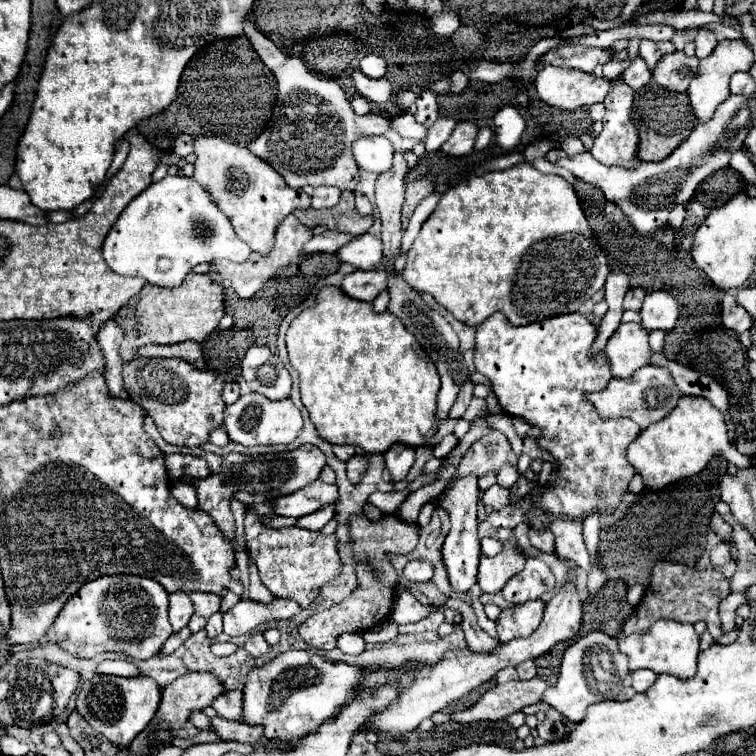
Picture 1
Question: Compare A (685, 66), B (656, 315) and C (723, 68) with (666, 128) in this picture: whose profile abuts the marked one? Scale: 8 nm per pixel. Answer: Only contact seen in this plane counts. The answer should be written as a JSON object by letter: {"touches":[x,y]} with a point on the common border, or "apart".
{"A":{"touches":[666,88]},"B":"apart","C":{"touches":[691,107]}}

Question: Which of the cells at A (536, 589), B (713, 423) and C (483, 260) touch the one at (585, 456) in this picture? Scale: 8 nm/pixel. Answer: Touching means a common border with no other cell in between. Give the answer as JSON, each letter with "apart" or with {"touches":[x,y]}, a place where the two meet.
{"A":"apart","B":{"touches":[626,452]},"C":{"touches":[527,323]}}

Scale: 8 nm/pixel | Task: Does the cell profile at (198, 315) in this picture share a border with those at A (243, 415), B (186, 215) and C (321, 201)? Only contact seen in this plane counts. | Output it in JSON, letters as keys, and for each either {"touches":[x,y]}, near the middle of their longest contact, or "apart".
{"A":"apart","B":{"touches":[168,287]},"C":"apart"}

